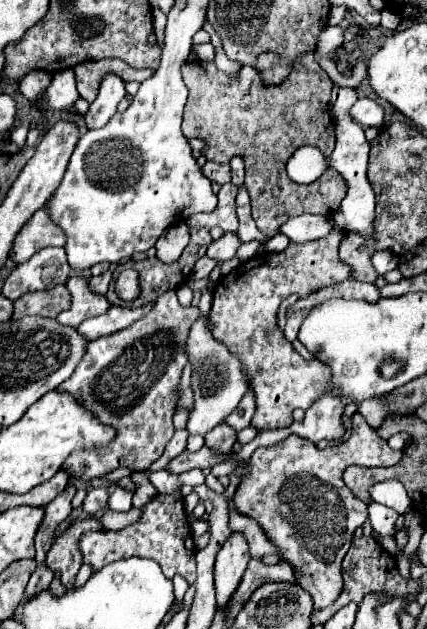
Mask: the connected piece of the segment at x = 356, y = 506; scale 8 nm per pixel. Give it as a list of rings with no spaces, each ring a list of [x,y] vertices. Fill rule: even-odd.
[[[356,412],[352,416],[350,438],[340,440],[338,444],[332,444],[328,448],[318,448],[314,442],[310,442],[298,434],[290,434],[284,442],[280,442],[276,446],[256,448],[248,460],[242,460],[236,464],[234,472],[238,468],[246,468],[246,472],[242,474],[242,480],[236,488],[236,494],[234,494],[236,510],[254,518],[264,528],[266,536],[280,548],[284,560],[294,564],[296,580],[312,596],[314,608],[326,608],[326,606],[334,604],[334,600],[338,598],[338,592],[342,592],[342,572],[340,572],[342,558],[346,556],[346,552],[350,548],[354,530],[360,528],[368,518],[366,504],[360,502],[342,480],[344,468],[348,468],[352,464],[394,466],[400,462],[400,458],[402,458],[402,452],[390,450],[388,442],[378,438],[376,432],[366,424],[366,420]]]

